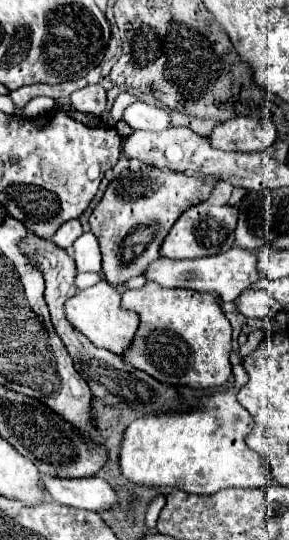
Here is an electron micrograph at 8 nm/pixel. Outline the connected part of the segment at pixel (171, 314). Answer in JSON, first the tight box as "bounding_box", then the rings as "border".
{"bounding_box":[121,282,231,388],"border":[[[147,282],[143,288],[125,290],[121,304],[141,316],[137,336],[125,360],[169,386],[215,388],[231,376],[231,324],[221,312],[215,296],[183,288],[161,288]]]}

